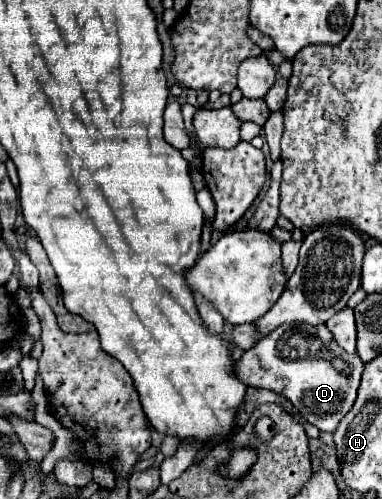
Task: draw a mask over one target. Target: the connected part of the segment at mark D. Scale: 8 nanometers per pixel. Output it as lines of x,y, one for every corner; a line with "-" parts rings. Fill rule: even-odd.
301,322
301,324
283,324
275,328
267,338
263,338
251,350
247,350
235,366
237,366
237,376
243,382
249,382
249,386
253,388
265,388
265,390
285,396
309,420
309,424
317,426
321,432
333,432
339,420
351,410
357,398
357,388
361,382
365,364
361,362
357,354
347,354
335,342
333,334
329,332
325,324
311,326
311,324

